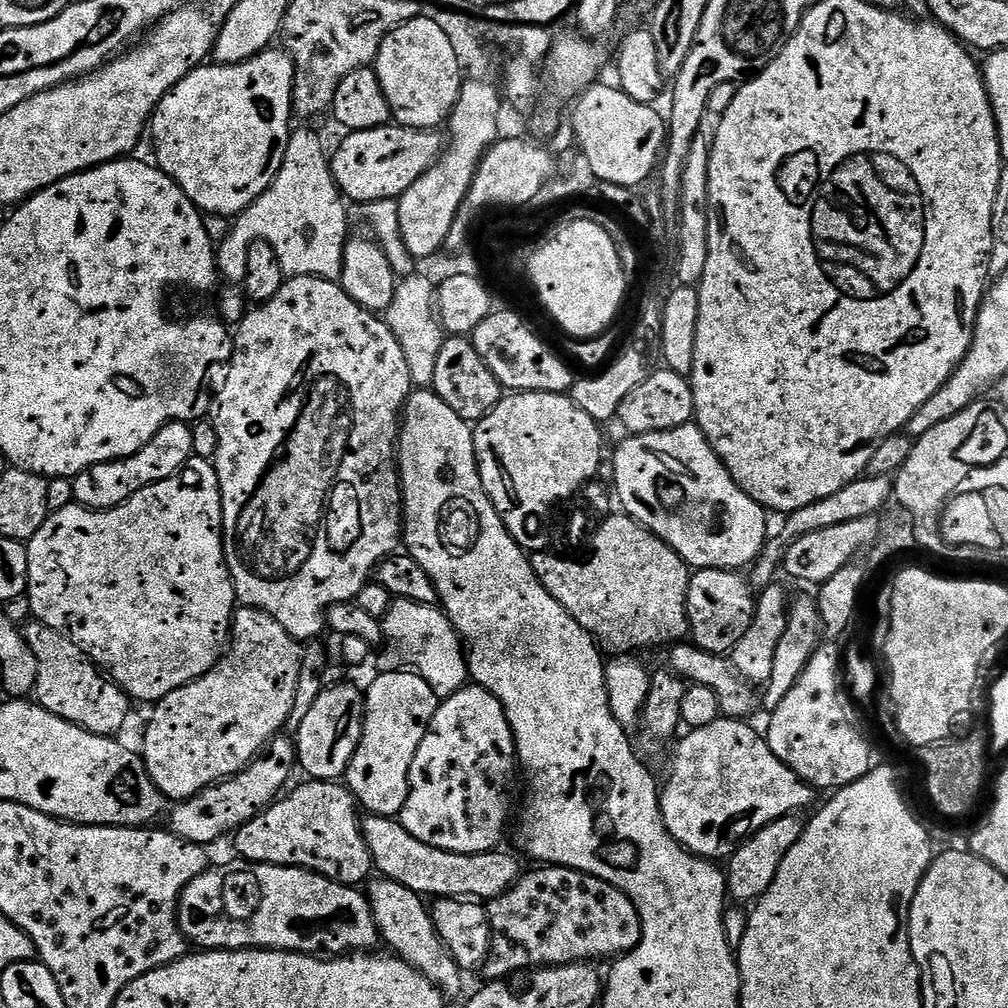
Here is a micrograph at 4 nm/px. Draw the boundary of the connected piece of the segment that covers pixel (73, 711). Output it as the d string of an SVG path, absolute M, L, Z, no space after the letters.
M28 622L22 628L24 640L38 658L35 699L50 714L61 716L87 732L115 737L128 720L130 697L89 660L85 652L69 636L39 622Z

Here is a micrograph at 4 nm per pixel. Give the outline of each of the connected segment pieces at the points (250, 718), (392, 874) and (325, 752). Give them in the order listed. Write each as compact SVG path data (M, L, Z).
M237 607L230 625L230 647L219 662L206 675L155 701L156 709L144 732L142 755L157 790L172 802L188 800L203 788L248 767L290 718L303 656L298 641L270 614L256 608Z
M365 815L364 837L372 851L375 871L385 880L393 880L425 898L467 898L472 902L491 902L512 887L522 875L521 857L493 850L482 854L454 854L426 846L410 834L399 819L390 816Z
M351 682L333 684L325 687L318 694L314 706L307 712L301 728L294 733L296 742L296 758L299 771L305 772L305 777L313 780L339 781L345 775L350 766L350 758L354 758L354 750L358 750L358 742L362 738L362 726L364 725L364 692L356 689Z

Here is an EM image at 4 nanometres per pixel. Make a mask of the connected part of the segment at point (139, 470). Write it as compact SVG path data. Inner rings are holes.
M173 422L161 428L160 432L142 450L124 460L108 460L105 464L95 464L80 472L72 480L74 486L73 501L81 508L103 510L117 508L125 504L138 490L150 486L154 482L162 482L176 475L184 463L193 459L192 429L187 423Z

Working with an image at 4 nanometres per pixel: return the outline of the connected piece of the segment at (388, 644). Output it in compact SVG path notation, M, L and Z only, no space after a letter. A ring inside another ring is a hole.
M393 599L390 610L382 618L382 649L384 648L384 653L380 656L380 668L385 672L394 672L397 670L411 670L417 672L424 681L427 682L433 690L436 691L437 697L443 698L446 696L451 696L454 692L459 692L461 688L465 687L469 683L470 677L468 674L468 658L466 655L465 645L460 639L460 633L457 632L456 627L450 623L448 620L447 612L441 610L436 604L419 604L418 602L410 602L409 600L398 600Z

